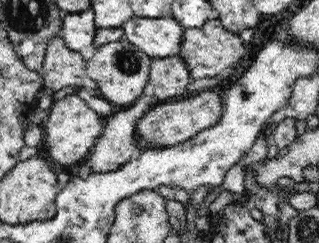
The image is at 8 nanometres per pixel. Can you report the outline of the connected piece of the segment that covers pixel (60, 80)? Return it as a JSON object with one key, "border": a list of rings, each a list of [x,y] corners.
{"border":[[[54,37],[46,46],[42,71],[44,87],[54,92],[69,86],[96,89],[98,84],[88,77],[86,64],[80,51],[68,48],[62,37]]]}

